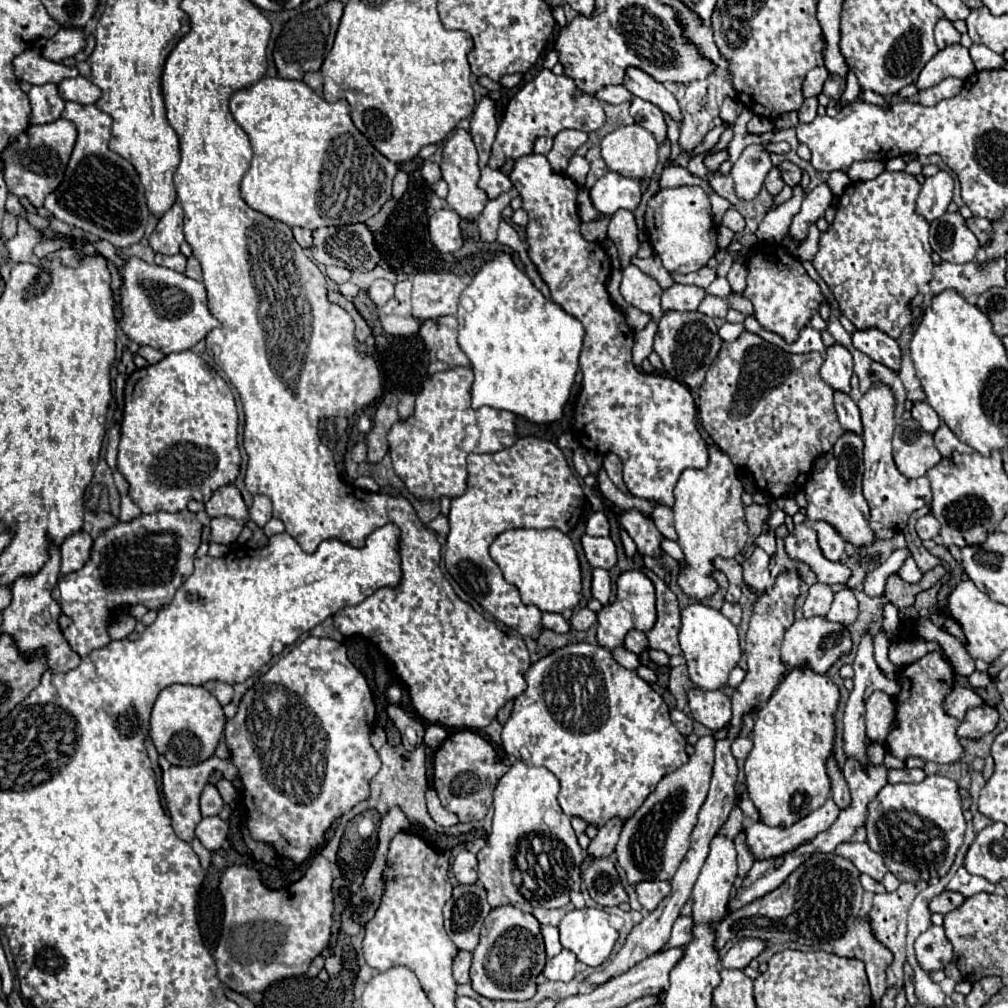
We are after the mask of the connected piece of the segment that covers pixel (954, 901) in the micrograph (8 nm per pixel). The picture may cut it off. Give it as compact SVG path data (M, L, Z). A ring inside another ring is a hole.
M944 891L944 893L940 893L938 897L934 897L934 899L930 901L930 911L932 911L932 913L942 913L942 915L946 915L946 913L958 909L962 903L964 903L964 895L962 895L962 893Z

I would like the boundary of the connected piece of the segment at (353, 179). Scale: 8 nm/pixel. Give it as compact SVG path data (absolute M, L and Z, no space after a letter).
M262 77L258 83L238 89L230 97L230 111L252 143L252 163L242 177L242 199L256 211L286 223L288 227L318 229L326 225L366 223L390 199L398 165L380 155L354 127L346 99L328 103L304 81Z

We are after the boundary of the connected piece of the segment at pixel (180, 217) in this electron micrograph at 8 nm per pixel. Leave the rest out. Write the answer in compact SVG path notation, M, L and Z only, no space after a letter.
M176 201L172 209L166 211L166 215L158 221L154 233L150 235L150 247L154 249L154 253L162 253L162 255L180 253L180 245L184 243L182 221L184 221L184 211Z

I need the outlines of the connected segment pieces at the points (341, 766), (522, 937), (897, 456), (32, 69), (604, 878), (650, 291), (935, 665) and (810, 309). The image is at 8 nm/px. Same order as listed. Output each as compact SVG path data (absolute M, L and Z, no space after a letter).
M308 637L300 645L296 645L288 655L280 657L280 661L276 665L272 665L270 671L266 675L262 675L256 681L256 685L252 685L244 693L244 697L242 697L242 701L238 705L236 717L230 719L226 723L226 729L224 729L224 741L226 741L228 749L230 749L230 759L232 759L232 763L238 769L238 779L242 781L242 795L244 795L244 805L246 805L246 821L244 821L244 825L246 825L250 837L254 841L272 845L276 855L294 859L294 863L298 863L298 865L308 861L312 851L316 851L326 841L326 831L330 829L330 825L338 817L342 817L350 809L354 809L358 803L362 803L362 801L366 801L370 797L370 779L380 771L380 765L382 765L376 749L370 743L370 725L374 725L375 716L376 707L370 687L368 687L364 675L350 663L342 643L338 643L334 639Z
M514 905L496 907L484 921L480 943L474 949L470 967L472 989L488 999L524 1001L536 993L536 977L542 973L546 953L542 949L542 935L532 913L520 911Z
M902 421L892 437L894 443L894 463L898 471L908 479L924 477L930 467L934 467L942 455L938 453L934 439L926 433L918 421Z
M30 47L26 49L26 53L22 53L22 57L14 59L14 73L20 81L32 83L32 85L60 83L64 79L78 77L76 67L66 67L62 63L42 57L38 47Z
M608 857L594 861L582 873L582 881L588 887L590 897L600 907L618 907L620 903L628 903L628 895L622 889L618 871L614 869L614 863Z
M628 265L622 271L620 293L626 303L638 307L644 313L650 313L654 321L658 321L662 317L662 309L660 309L662 289L656 279L642 273L638 267Z
M934 651L924 655L912 665L906 665L898 673L898 681L902 691L894 697L896 699L896 727L888 735L886 747L898 759L906 757L922 757L924 761L934 763L952 763L962 757L962 745L956 737L956 729L960 725L958 719L950 717L942 709L944 697L952 691L954 685L954 671L952 665L946 661L942 651Z
M764 245L754 247L754 255L748 257L748 285L744 289L744 297L748 297L754 305L754 317L764 329L770 329L782 335L786 341L798 339L798 329L802 329L818 307L824 303L824 295L816 281L808 277L802 263L796 261L792 255L782 253L778 245Z

